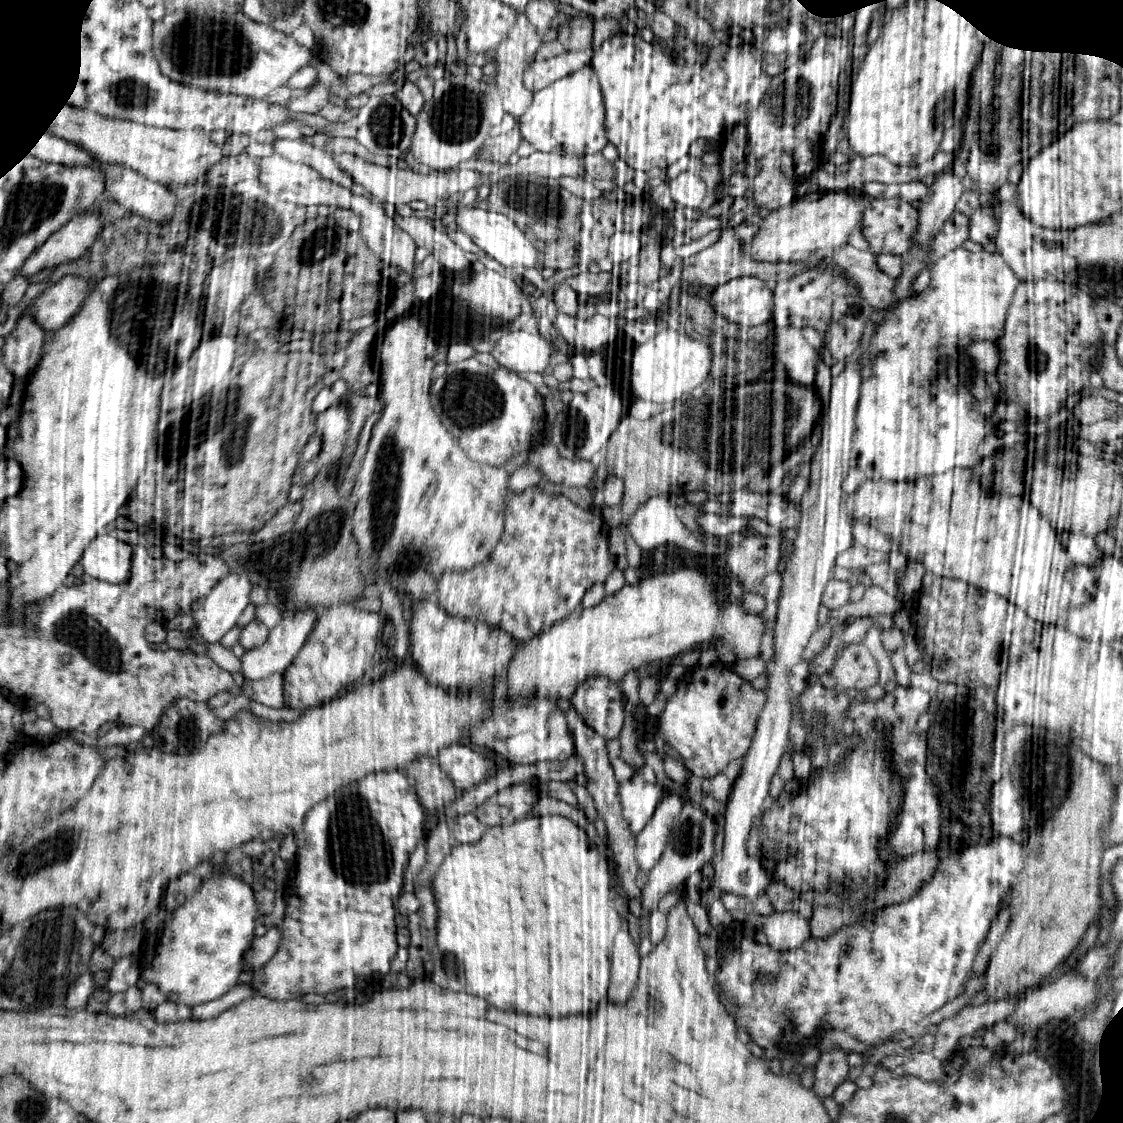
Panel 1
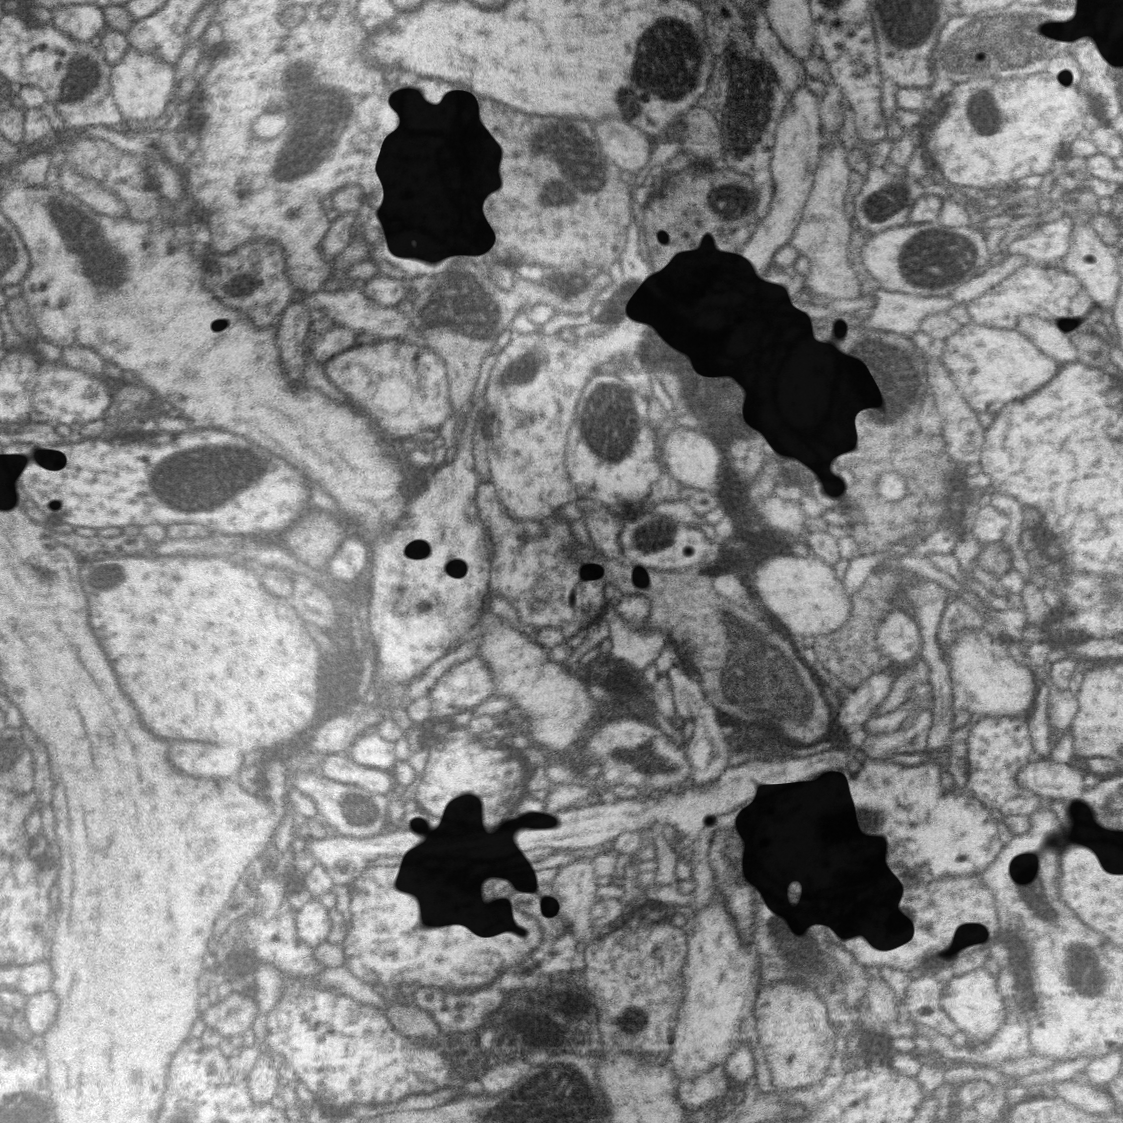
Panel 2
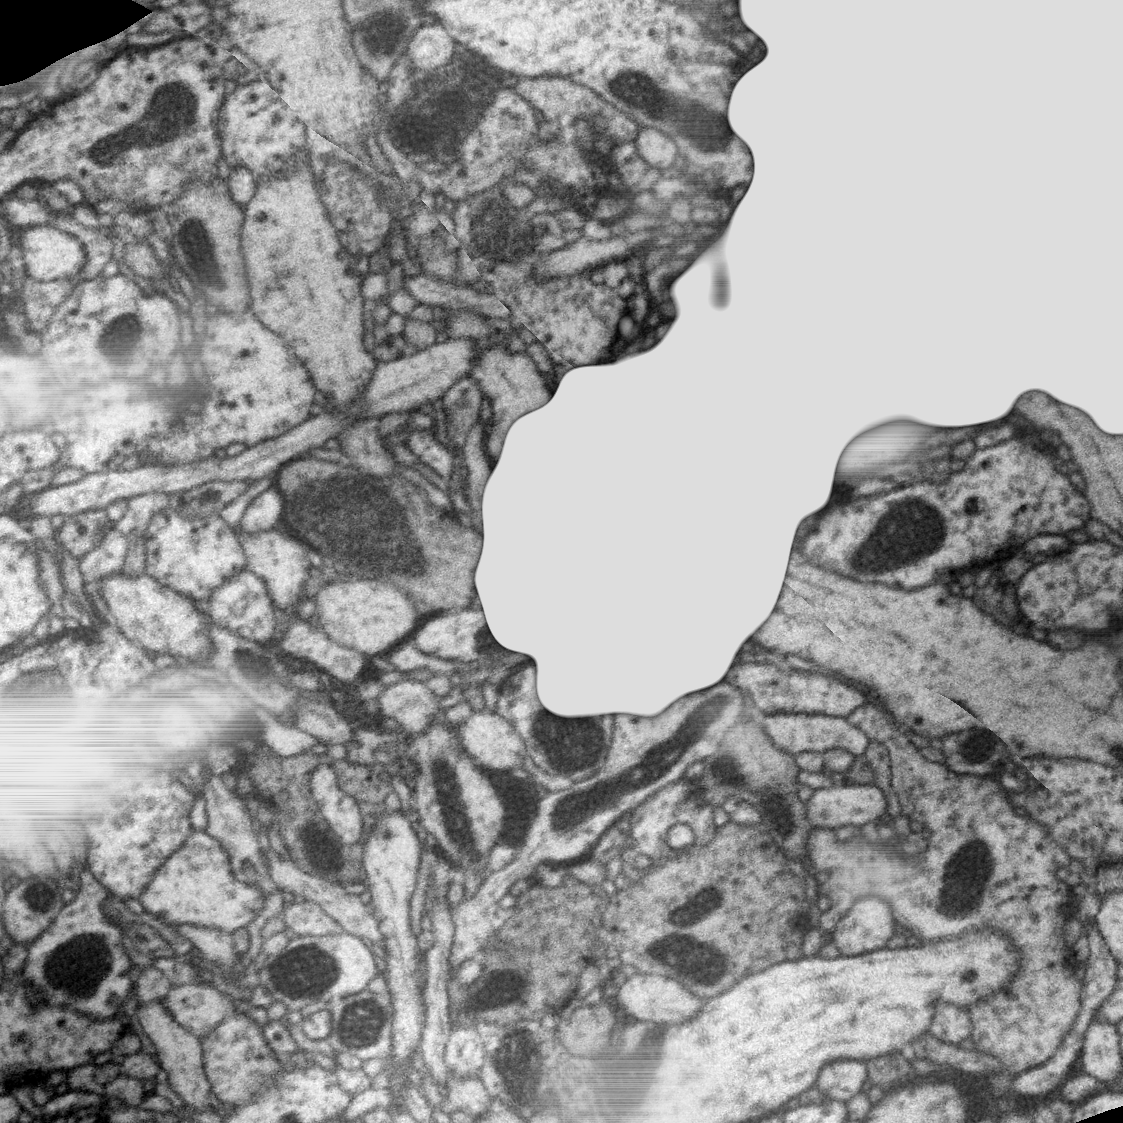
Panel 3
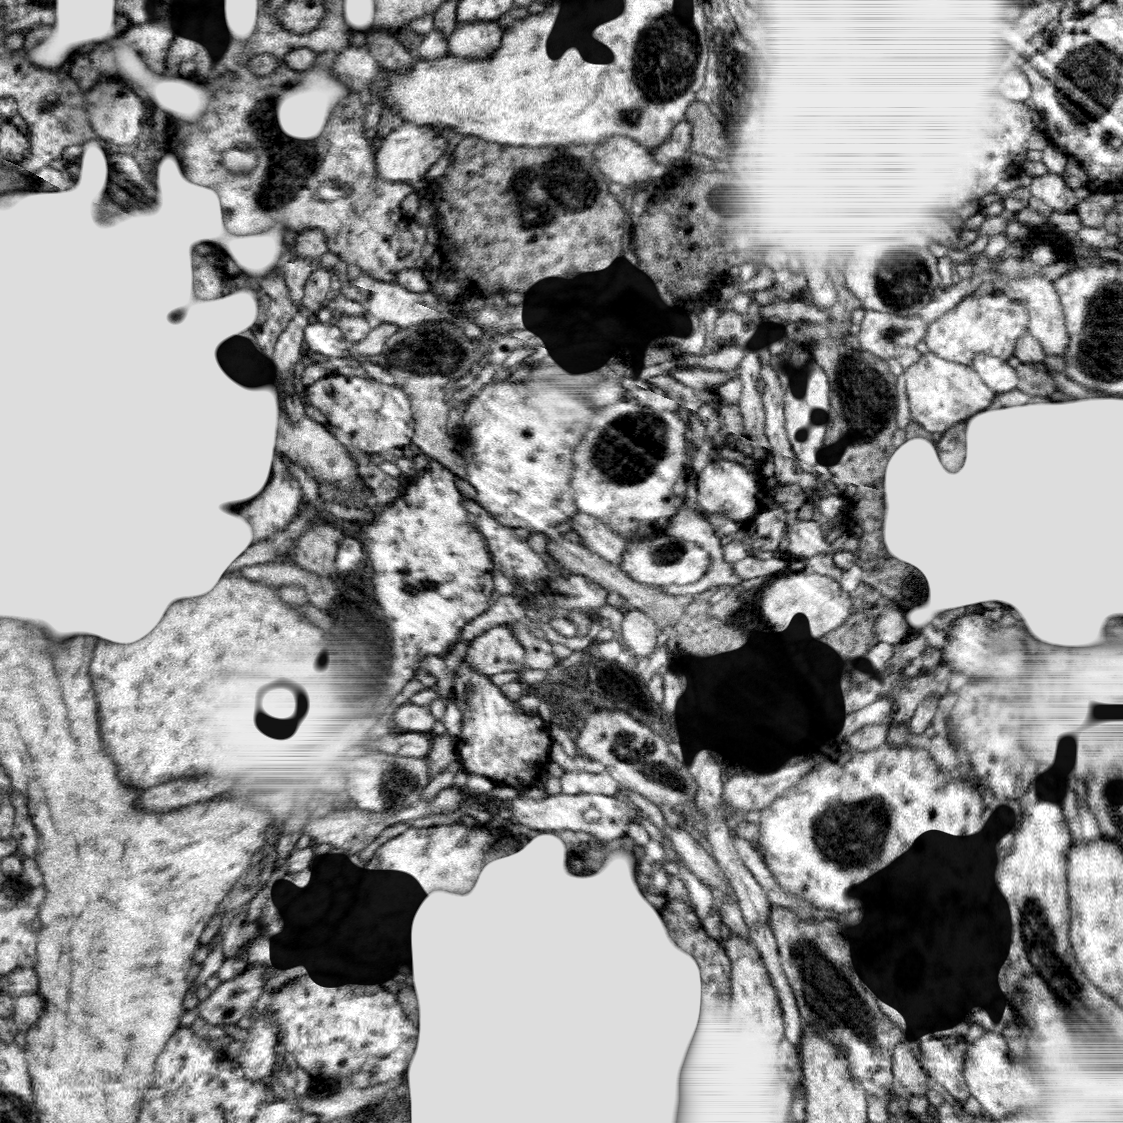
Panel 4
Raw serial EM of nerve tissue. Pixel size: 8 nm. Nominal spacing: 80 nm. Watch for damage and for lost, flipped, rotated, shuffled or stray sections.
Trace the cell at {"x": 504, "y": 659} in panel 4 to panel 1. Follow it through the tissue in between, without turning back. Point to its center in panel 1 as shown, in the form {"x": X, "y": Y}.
{"x": 599, "y": 702}

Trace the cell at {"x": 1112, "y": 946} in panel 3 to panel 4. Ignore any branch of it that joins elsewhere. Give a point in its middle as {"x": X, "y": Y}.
{"x": 115, "y": 112}

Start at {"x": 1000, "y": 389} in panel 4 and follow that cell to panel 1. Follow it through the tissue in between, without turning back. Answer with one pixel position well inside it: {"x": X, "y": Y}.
{"x": 538, "y": 75}

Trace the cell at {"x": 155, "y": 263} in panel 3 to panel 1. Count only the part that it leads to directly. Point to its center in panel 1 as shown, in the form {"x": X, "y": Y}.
{"x": 1093, "y": 410}

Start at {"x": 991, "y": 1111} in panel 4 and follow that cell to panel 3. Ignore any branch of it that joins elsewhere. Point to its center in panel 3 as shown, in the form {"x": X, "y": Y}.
{"x": 48, "y": 254}

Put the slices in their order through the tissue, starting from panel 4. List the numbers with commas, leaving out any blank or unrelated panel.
4, 2, 1, 3

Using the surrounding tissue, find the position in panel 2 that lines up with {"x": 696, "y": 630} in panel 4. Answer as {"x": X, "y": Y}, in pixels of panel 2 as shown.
{"x": 698, "y": 613}

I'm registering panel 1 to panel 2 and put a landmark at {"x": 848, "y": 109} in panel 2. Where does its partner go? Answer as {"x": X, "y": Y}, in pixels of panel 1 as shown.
{"x": 283, "y": 129}

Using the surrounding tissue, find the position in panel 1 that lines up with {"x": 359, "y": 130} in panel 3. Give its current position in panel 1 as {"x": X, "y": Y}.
{"x": 986, "y": 685}

